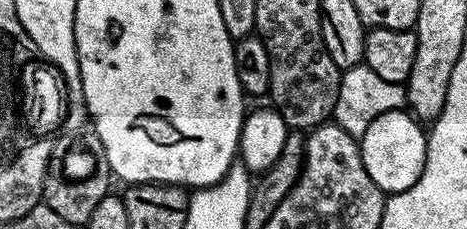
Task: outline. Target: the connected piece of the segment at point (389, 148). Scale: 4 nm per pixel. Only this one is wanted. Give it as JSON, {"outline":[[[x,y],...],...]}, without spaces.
{"outline":[[[405,110],[388,111],[378,115],[360,138],[363,165],[376,186],[385,194],[401,193],[418,181],[425,167],[427,136],[421,124]]]}

